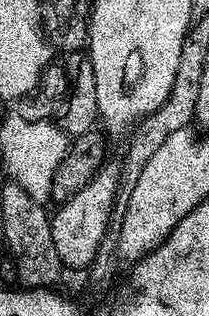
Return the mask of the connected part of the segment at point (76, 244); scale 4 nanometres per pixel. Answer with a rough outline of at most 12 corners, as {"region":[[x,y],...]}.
{"region":[[117,163],[57,205],[52,240],[67,269],[89,269],[110,225]]}

